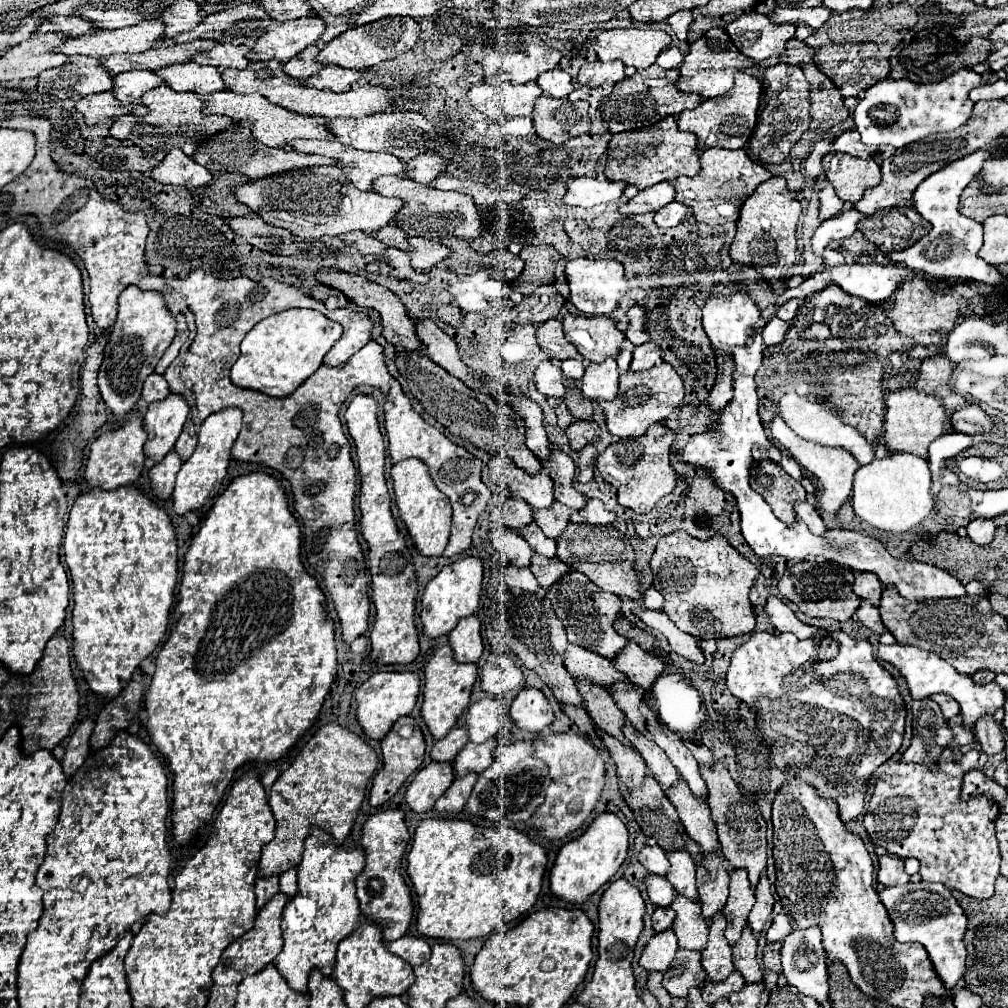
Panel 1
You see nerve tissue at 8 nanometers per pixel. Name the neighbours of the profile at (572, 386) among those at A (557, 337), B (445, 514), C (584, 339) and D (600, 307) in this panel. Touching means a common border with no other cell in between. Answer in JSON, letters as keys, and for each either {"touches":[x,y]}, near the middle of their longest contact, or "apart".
{"A":"apart","B":"apart","C":"apart","D":"apart"}

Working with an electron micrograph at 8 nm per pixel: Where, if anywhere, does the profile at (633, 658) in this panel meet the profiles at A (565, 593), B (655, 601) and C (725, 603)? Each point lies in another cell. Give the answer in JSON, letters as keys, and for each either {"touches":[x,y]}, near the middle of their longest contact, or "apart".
{"A":{"touches":[619,650]},"B":"apart","C":"apart"}

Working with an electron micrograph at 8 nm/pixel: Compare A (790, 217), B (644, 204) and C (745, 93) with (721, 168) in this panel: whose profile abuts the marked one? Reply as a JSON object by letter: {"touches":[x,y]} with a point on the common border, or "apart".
{"A":{"touches":[750,195]},"B":{"touches":[674,191]},"C":{"touches":[721,147]}}

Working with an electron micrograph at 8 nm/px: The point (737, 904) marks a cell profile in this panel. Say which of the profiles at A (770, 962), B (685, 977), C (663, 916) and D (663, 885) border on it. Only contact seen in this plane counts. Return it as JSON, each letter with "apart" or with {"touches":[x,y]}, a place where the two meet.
{"A":"apart","B":"apart","C":"apart","D":"apart"}

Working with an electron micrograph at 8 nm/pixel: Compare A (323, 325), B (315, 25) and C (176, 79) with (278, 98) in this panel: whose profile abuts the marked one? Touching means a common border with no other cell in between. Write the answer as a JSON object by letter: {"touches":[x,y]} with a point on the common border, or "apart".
{"A":"apart","B":{"touches":[268,59]},"C":{"touches":[222,79]}}

